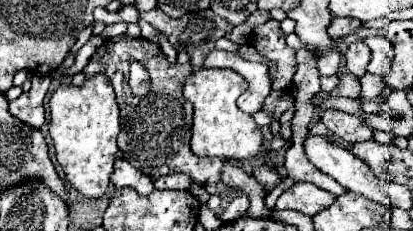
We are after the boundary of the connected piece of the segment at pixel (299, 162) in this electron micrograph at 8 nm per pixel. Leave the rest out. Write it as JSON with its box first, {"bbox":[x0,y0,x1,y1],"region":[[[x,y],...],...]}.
{"bbox":[265,140,346,209],"region":[[[290,140],[290,148],[288,148],[288,152],[286,152],[286,164],[284,164],[284,166],[286,166],[286,178],[284,178],[284,182],[278,184],[278,186],[274,188],[274,192],[265,199],[266,205],[271,209],[275,208],[278,196],[280,196],[284,190],[292,188],[294,184],[298,184],[298,182],[312,182],[312,184],[316,184],[318,188],[328,190],[328,192],[332,192],[332,194],[342,194],[342,192],[346,192],[346,190],[344,190],[338,182],[334,182],[328,174],[320,172],[318,168],[314,168],[314,166],[310,164],[310,160],[304,156],[302,140],[298,140],[298,142],[296,142],[296,140]]]}

